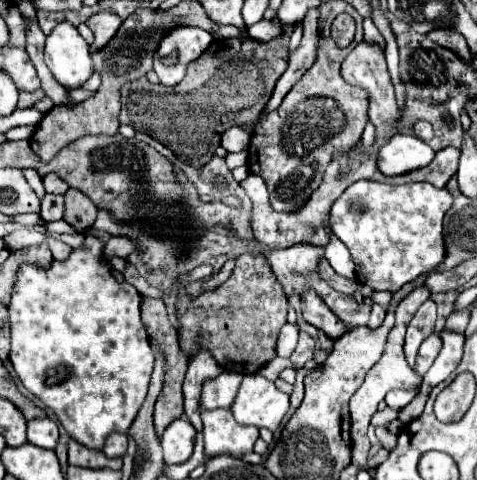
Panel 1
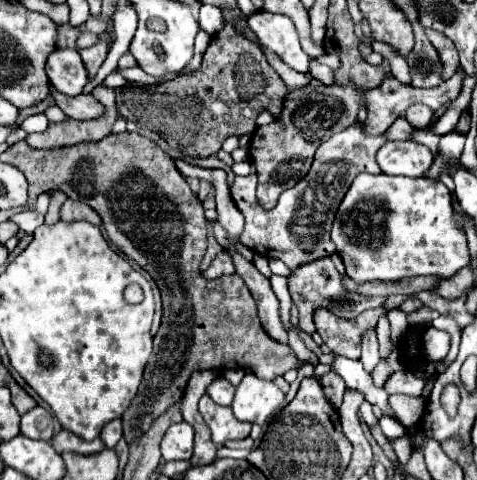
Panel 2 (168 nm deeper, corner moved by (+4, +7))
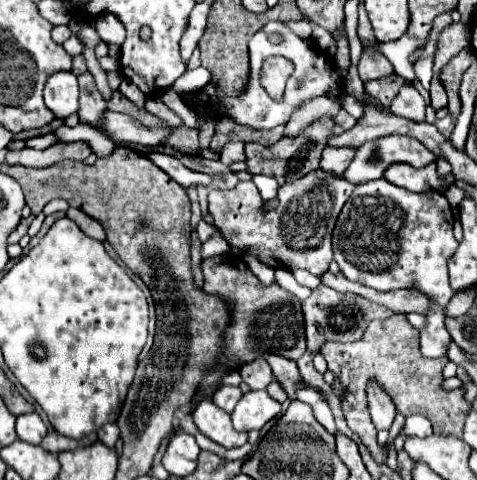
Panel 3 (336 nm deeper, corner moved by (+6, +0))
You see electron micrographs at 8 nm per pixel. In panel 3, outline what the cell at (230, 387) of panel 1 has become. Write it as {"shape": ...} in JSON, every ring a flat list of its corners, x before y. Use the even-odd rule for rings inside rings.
{"shape":[[223,385,223,387,219,387,219,389,215,391,215,395,213,395,213,403,219,405,223,411,231,413,231,411,235,409,235,405,237,405,237,401,239,401,241,397,243,397,243,393,241,393,239,387]]}

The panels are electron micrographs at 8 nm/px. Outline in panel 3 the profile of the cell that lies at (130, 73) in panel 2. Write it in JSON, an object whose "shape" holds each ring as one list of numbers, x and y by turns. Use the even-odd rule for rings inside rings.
{"shape":[[199,67,199,69,193,69,193,71,185,71,177,83,173,83,173,89,181,95,181,93,187,93,187,91,201,91,211,79,211,73,209,69,205,67]]}

